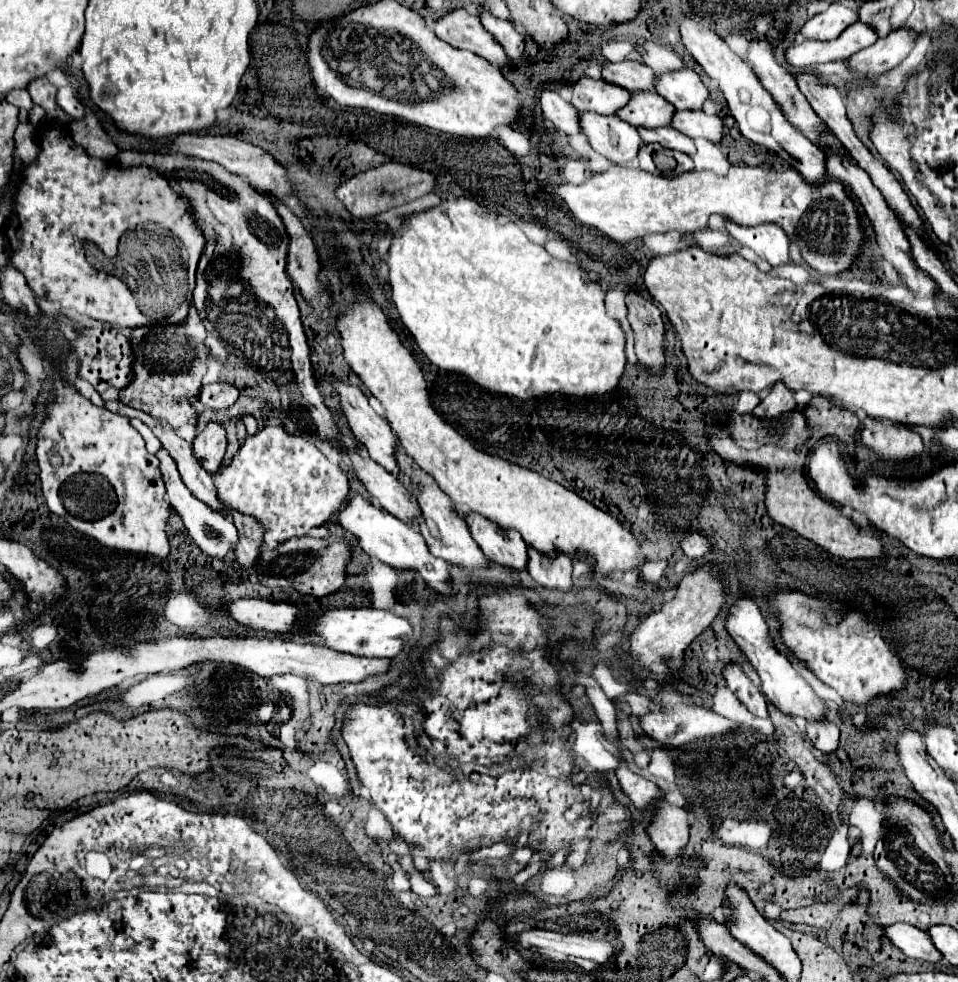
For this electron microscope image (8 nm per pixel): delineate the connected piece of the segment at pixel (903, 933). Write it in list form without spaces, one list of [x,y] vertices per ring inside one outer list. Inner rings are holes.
[[[898,922],[892,926],[884,926],[884,936],[910,958],[926,960],[926,962],[940,962],[942,958],[938,950],[934,950],[930,936],[912,924]]]

